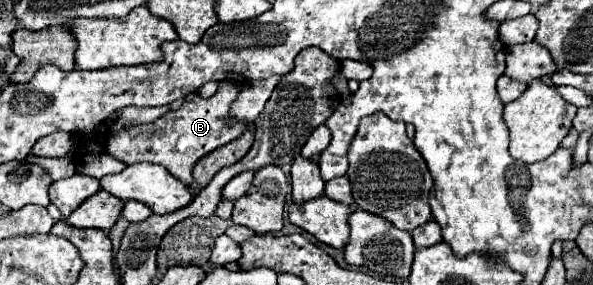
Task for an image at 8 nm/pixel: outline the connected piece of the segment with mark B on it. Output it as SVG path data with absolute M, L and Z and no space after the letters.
M224 81L220 83L218 91L208 99L202 99L202 97L186 99L178 111L170 111L164 117L156 119L154 123L114 131L106 139L106 153L114 155L114 159L126 165L140 163L140 161L158 163L166 167L168 173L172 173L184 185L192 187L194 185L192 167L202 155L230 143L244 131L252 129L252 127L246 127L246 123L238 123L238 119L230 119L230 103L234 103L234 99L238 97L238 91L240 91L238 83Z

